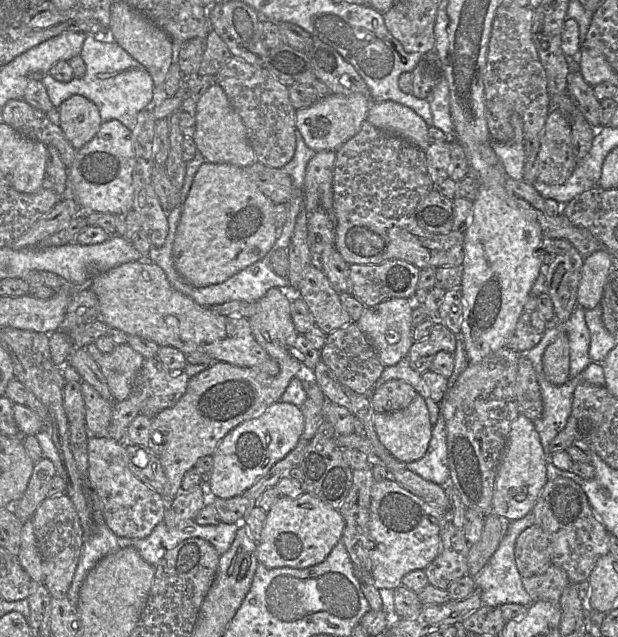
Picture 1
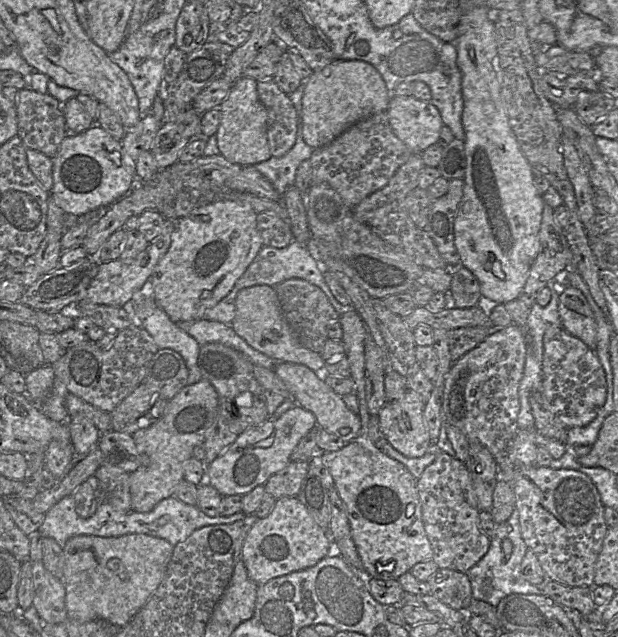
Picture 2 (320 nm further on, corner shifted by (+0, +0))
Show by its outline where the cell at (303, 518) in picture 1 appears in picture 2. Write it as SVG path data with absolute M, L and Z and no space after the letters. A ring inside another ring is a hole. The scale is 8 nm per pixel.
M282 497L275 501L269 515L258 519L243 544L241 560L249 578L258 586L269 580L316 565L332 551L329 533L313 519L298 497Z

